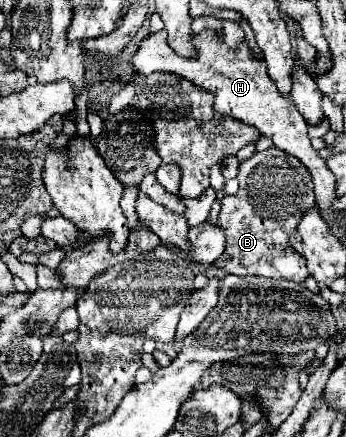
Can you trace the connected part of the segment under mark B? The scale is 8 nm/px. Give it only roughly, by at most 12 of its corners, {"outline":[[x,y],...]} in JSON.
{"outline":[[268,148],[238,168],[222,198],[236,276],[304,284],[306,262],[288,246],[316,206],[310,172]]}

